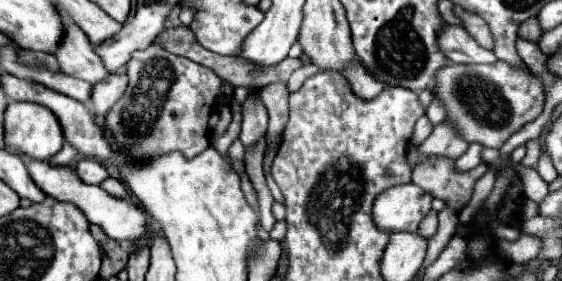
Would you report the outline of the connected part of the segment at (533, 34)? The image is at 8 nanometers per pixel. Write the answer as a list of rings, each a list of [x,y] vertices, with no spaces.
[[[531,17],[525,23],[521,23],[519,25],[519,31],[517,31],[517,35],[521,39],[527,39],[531,43],[539,43],[539,39],[543,37],[543,33],[545,31],[543,31],[543,27],[539,27],[539,19],[537,17]]]

